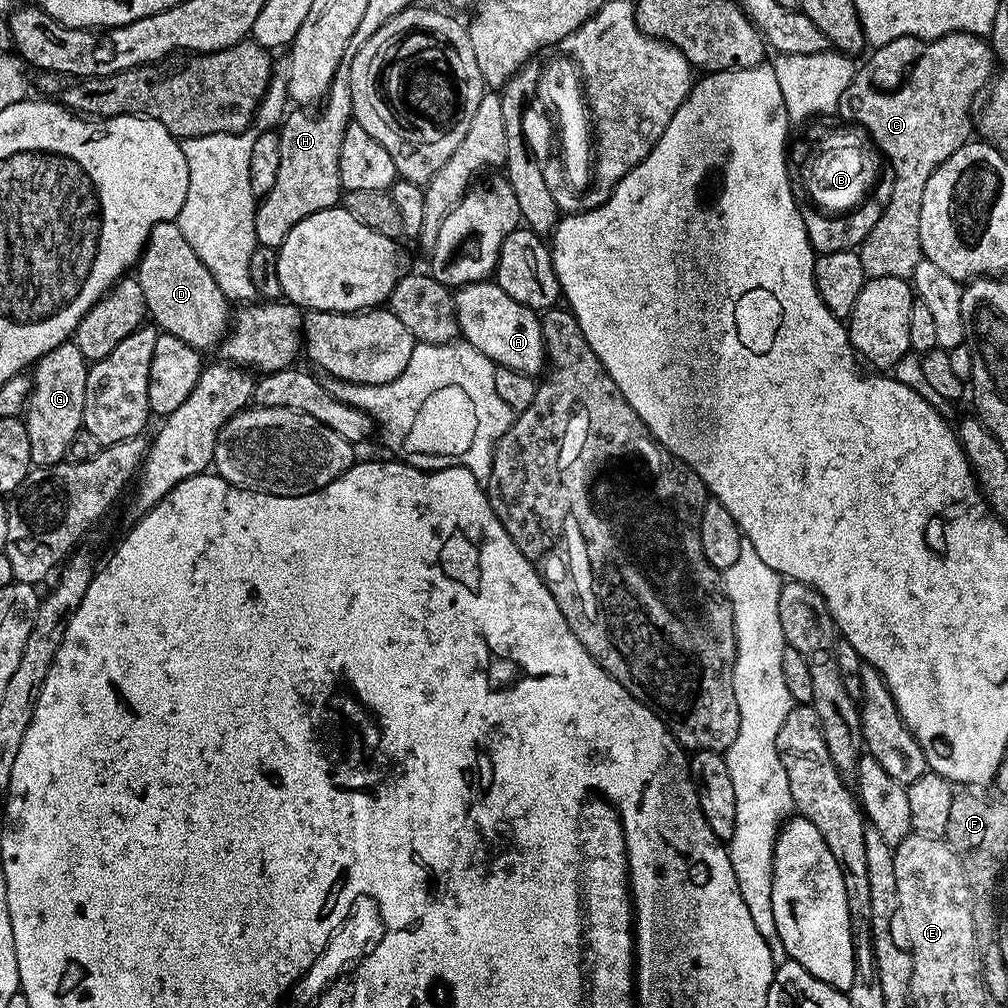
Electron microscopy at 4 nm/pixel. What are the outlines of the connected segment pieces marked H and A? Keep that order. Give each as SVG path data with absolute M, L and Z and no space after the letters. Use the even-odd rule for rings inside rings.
M346 58L338 66L334 82L318 110L289 111L278 128L282 142L278 179L257 203L254 218L254 234L257 235L261 248L279 250L286 234L290 234L290 230L294 230L294 226L298 226L302 218L310 218L310 214L318 214L318 210L334 208L341 203L338 154L342 150L342 137L346 134L346 126L354 123L354 98L350 98L351 65L351 59Z
M488 280L455 289L454 299L463 343L474 346L474 350L486 354L501 368L518 370L533 378L545 371L542 326L540 316L533 309L522 306L522 302L514 302L506 290Z

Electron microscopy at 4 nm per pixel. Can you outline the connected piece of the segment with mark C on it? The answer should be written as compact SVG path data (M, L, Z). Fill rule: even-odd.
M951 32L937 40L903 36L894 42L886 42L871 54L873 56L864 65L861 63L857 67L850 86L846 86L838 112L839 115L853 116L865 129L860 128L868 136L872 135L873 142L888 159L887 167L894 174L894 190L890 193L890 202L886 202L886 210L882 210L882 218L878 218L874 230L866 234L858 251L865 277L908 280L922 258L918 222L922 218L922 194L926 194L926 182L930 182L930 174L934 174L954 150L969 143L971 136L968 135L974 132L974 109L993 79L998 61L992 55L991 43L985 37L969 32Z

